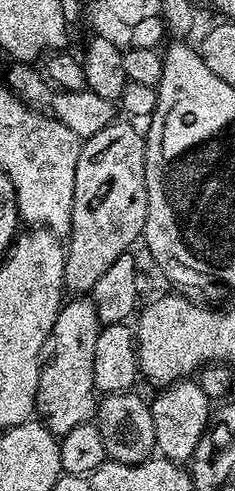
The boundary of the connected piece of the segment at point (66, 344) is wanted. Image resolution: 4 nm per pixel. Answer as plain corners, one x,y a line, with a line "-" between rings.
91,298
70,300
61,307
58,318
54,318
54,326
44,343
36,391
35,415
57,438
74,430
74,426
89,423
98,407
98,393
94,386
94,346
102,325

